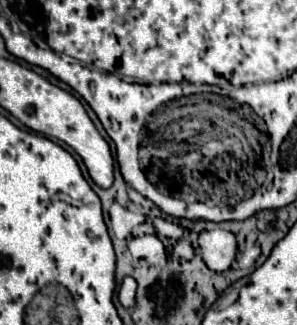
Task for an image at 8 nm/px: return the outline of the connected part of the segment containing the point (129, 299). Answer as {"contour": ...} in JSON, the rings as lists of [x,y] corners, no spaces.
{"contour":[[[126,277],[120,285],[120,291],[118,291],[118,299],[120,303],[126,307],[126,309],[134,309],[136,307],[136,281],[132,277]]]}

